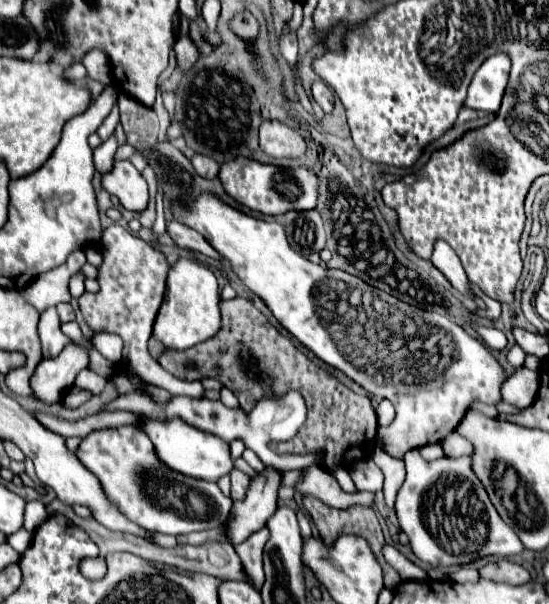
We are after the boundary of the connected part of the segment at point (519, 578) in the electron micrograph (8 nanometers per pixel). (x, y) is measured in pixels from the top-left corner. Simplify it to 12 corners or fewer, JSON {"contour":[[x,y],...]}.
{"contour":[[510,560],[486,564],[480,578],[526,584],[530,572]]}

